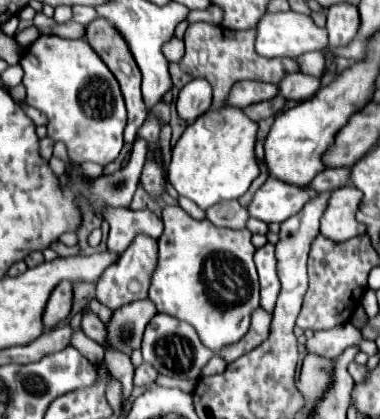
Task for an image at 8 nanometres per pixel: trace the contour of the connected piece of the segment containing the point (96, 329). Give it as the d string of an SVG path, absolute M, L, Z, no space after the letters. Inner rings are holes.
M83 308L81 328L83 328L83 332L85 332L91 340L95 340L95 342L99 342L99 344L101 344L101 340L105 340L105 324L103 324L103 322L99 320L99 316L97 316L93 310L89 310L89 308Z

